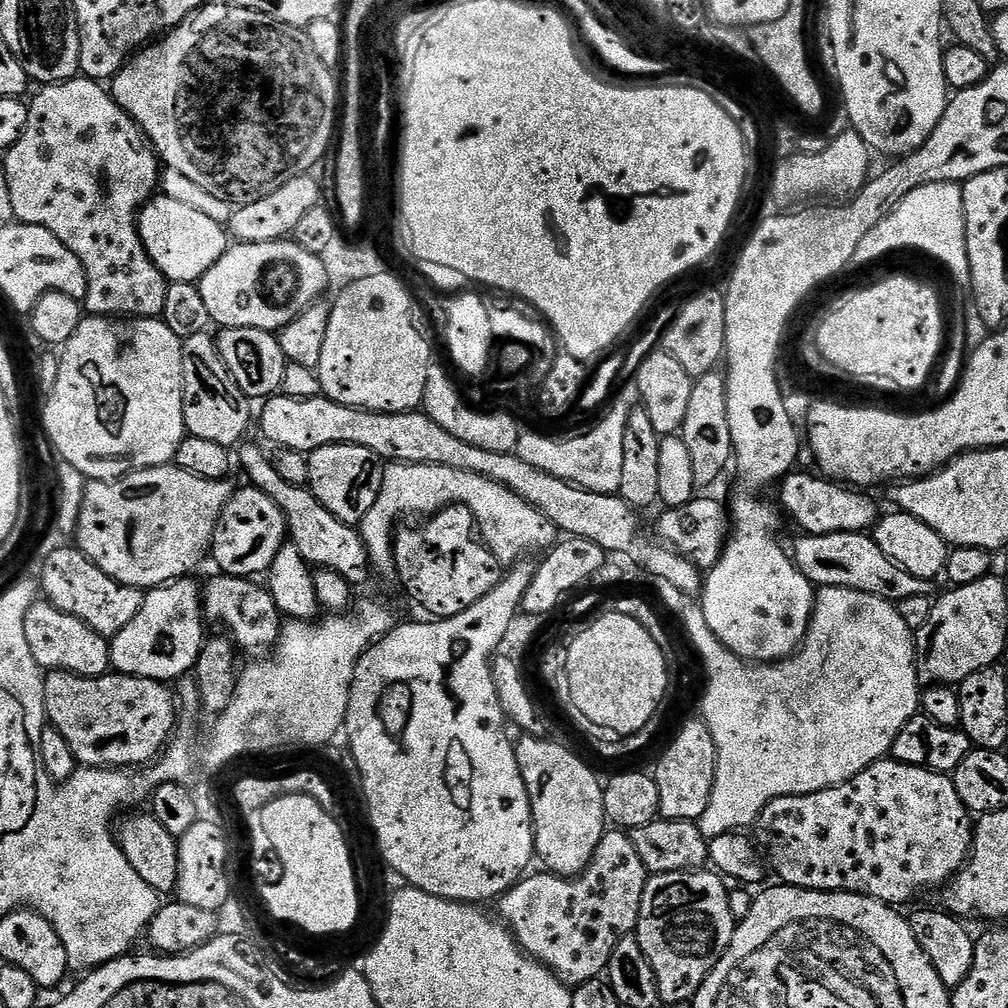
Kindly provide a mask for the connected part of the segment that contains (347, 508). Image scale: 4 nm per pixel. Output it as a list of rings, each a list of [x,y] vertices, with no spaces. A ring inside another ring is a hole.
[[[331,444],[307,453],[310,474],[307,487],[312,489],[314,498],[334,514],[343,524],[359,525],[362,518],[374,506],[378,498],[378,490],[382,490],[382,478],[386,467],[374,450],[366,450],[366,446],[353,444]]]

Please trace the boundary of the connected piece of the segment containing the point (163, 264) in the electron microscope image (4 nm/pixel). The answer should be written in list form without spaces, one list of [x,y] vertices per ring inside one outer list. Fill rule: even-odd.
[[[163,194],[149,200],[140,209],[138,227],[144,249],[148,251],[165,280],[173,284],[196,284],[230,247],[230,236],[225,225],[214,222],[214,218],[209,218],[199,210],[194,210],[194,206],[174,202],[174,198]]]

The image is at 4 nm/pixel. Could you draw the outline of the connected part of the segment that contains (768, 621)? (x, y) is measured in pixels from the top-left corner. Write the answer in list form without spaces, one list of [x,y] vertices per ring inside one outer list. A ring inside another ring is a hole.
[[[740,492],[732,500],[732,508],[730,504],[730,535],[727,537],[724,552],[720,555],[720,560],[707,573],[706,579],[702,584],[702,607],[704,617],[706,618],[706,626],[710,626],[713,634],[725,644],[729,650],[749,662],[779,662],[788,659],[799,649],[804,642],[804,636],[808,632],[808,623],[812,620],[812,609],[816,607],[817,589],[806,578],[806,574],[802,574],[798,570],[796,563],[792,561],[791,555],[775,540],[776,531],[780,528],[780,516],[782,512],[775,503],[773,505],[768,500],[763,500],[760,496],[755,496],[752,492]]]

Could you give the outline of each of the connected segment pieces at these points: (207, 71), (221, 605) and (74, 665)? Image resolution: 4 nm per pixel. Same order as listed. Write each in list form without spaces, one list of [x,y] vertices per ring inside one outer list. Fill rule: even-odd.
[[[205,2],[198,11],[191,12],[177,28],[171,29],[163,38],[139,49],[112,77],[110,91],[118,102],[118,106],[122,106],[122,110],[126,110],[126,114],[140,127],[140,131],[152,145],[159,163],[164,168],[173,168],[178,170],[178,174],[186,174],[190,182],[202,186],[202,190],[214,194],[214,198],[222,198],[234,206],[239,206],[258,202],[258,198],[266,198],[266,194],[274,194],[274,190],[286,186],[290,178],[298,178],[311,173],[312,167],[327,154],[328,143],[331,140],[331,144],[333,143],[334,133],[338,128],[336,80],[332,76],[335,76],[333,69],[328,68],[322,62],[322,58],[318,58],[318,54],[314,54],[314,46],[310,46],[310,38],[305,29],[283,24],[270,19],[266,14],[249,8],[239,8],[230,2],[224,2],[224,4]]]
[[[216,574],[216,577],[202,588],[205,617],[209,621],[221,620],[229,628],[227,631],[237,649],[241,653],[249,652],[249,657],[252,658],[263,657],[269,650],[275,649],[282,627],[282,617],[274,598],[263,583],[256,583],[260,582],[242,576]]]
[[[37,598],[26,610],[26,643],[30,645],[30,654],[38,662],[41,670],[69,672],[79,676],[107,676],[112,668],[112,650],[109,641],[102,634],[90,630],[86,622],[74,618],[55,608],[43,598]]]

